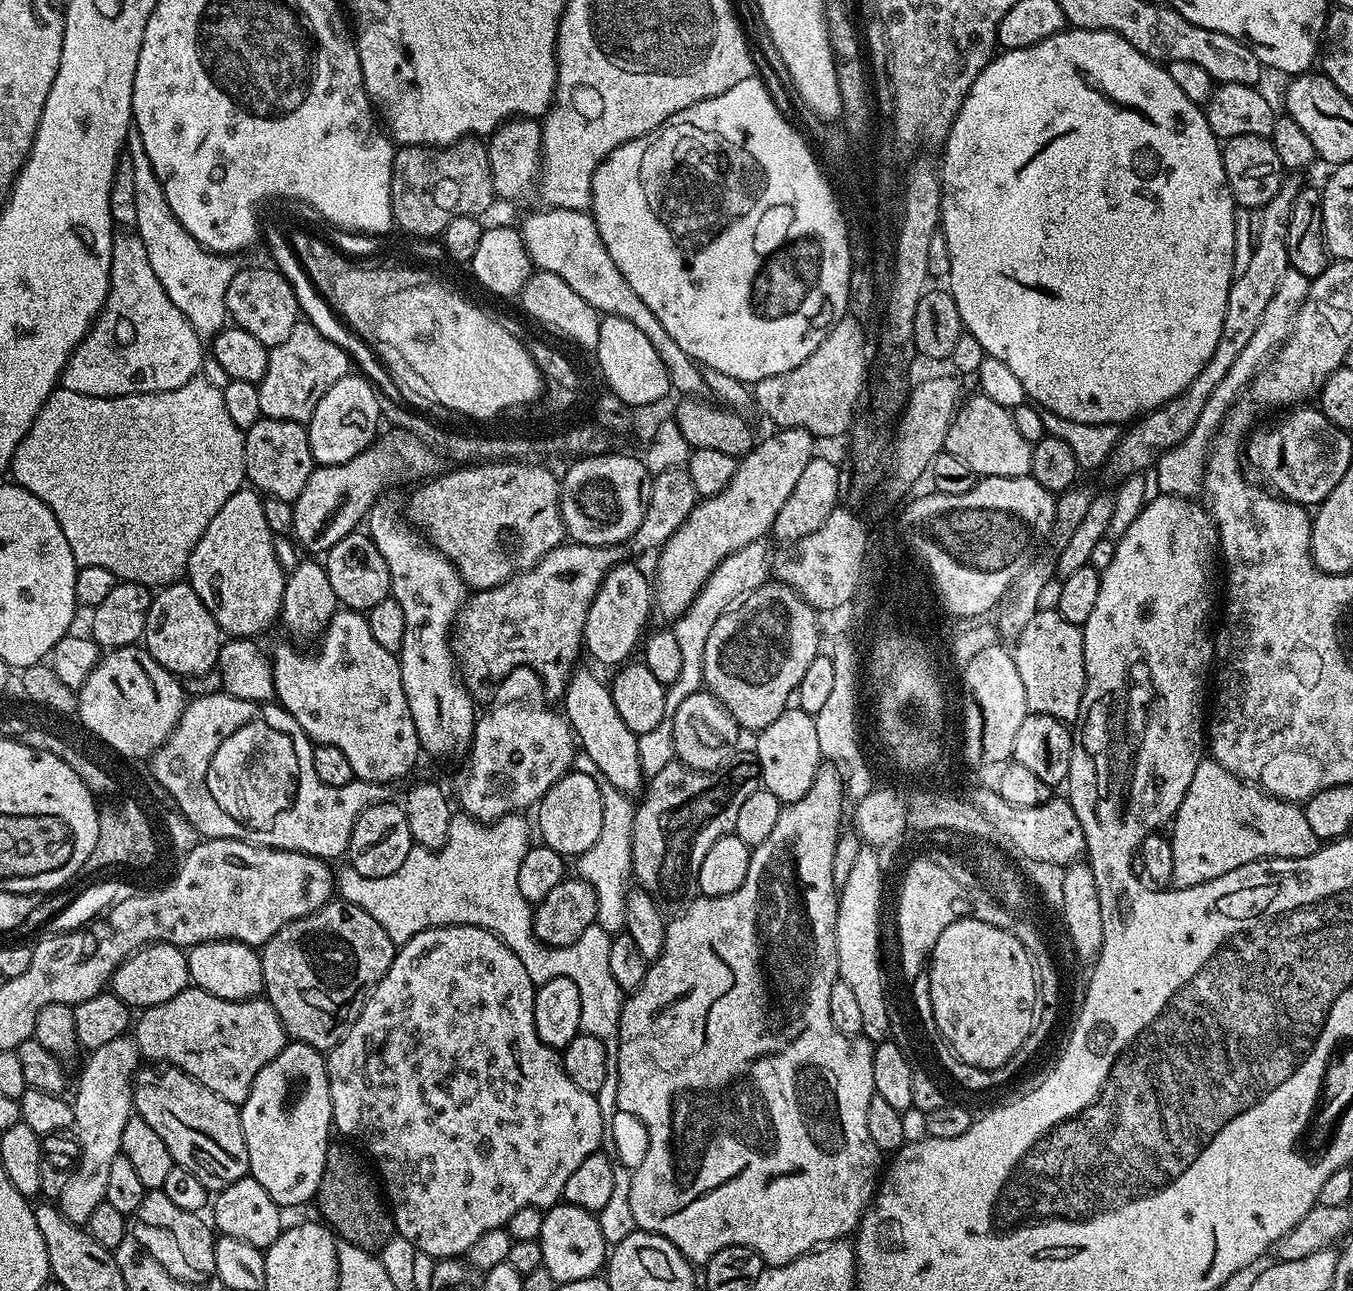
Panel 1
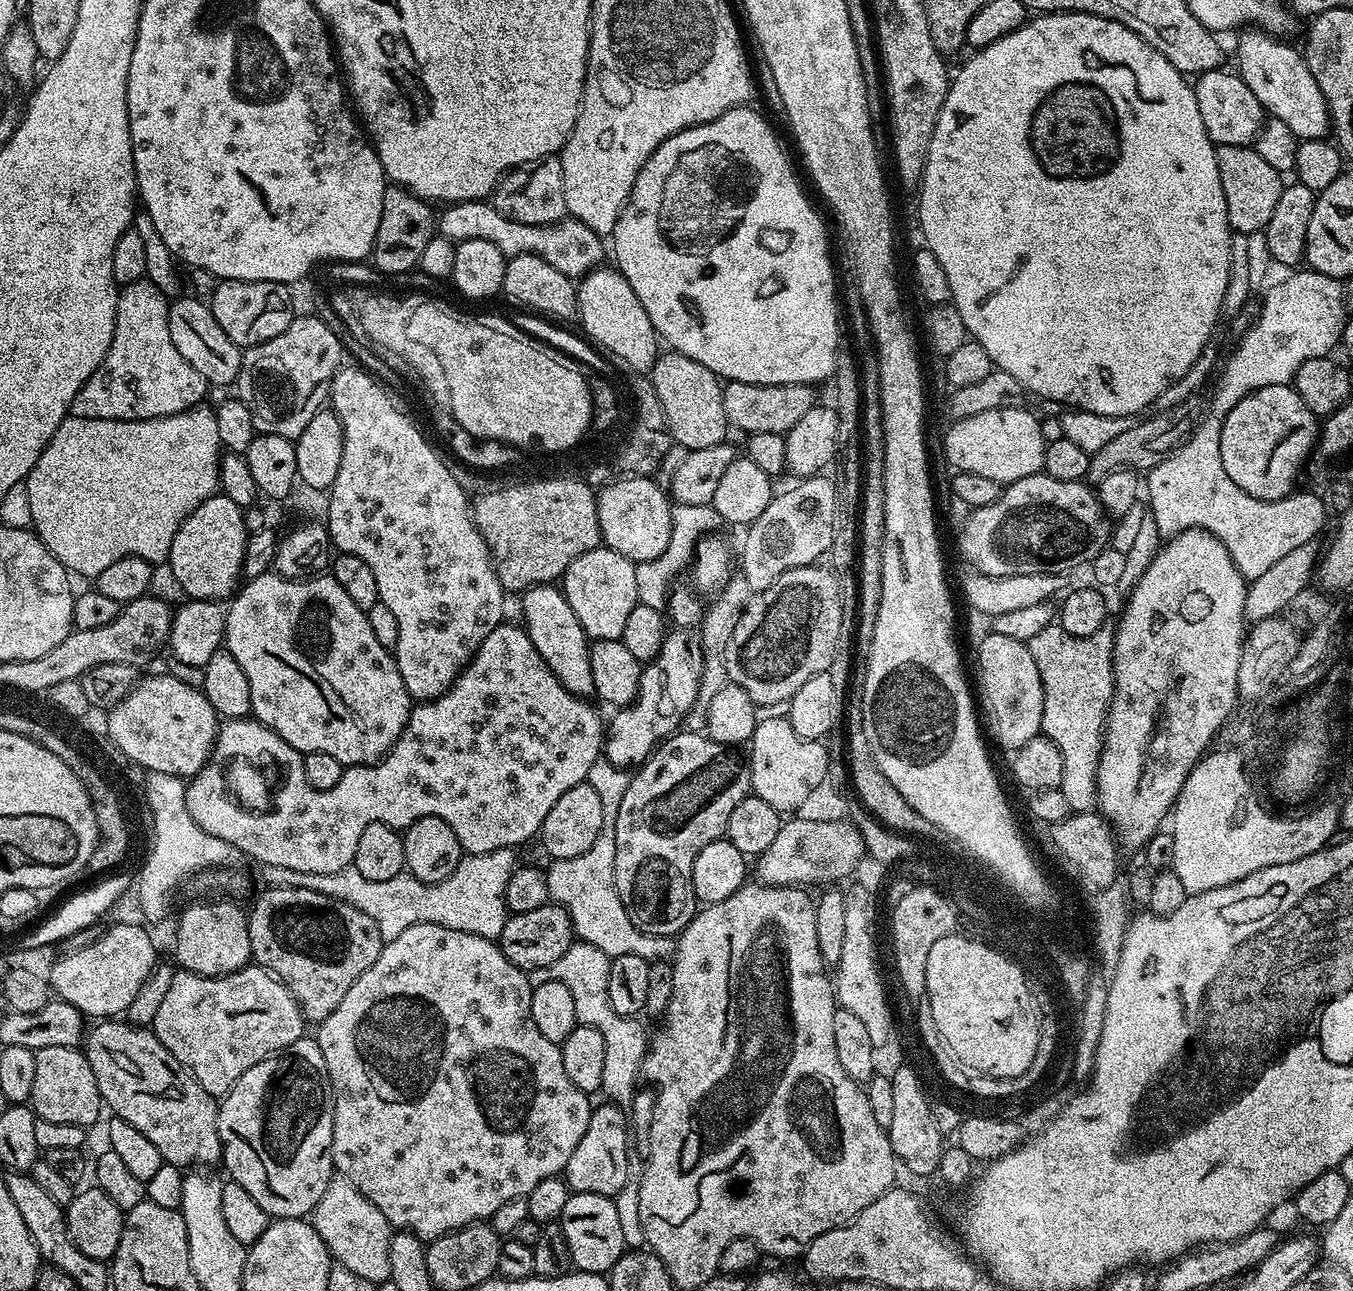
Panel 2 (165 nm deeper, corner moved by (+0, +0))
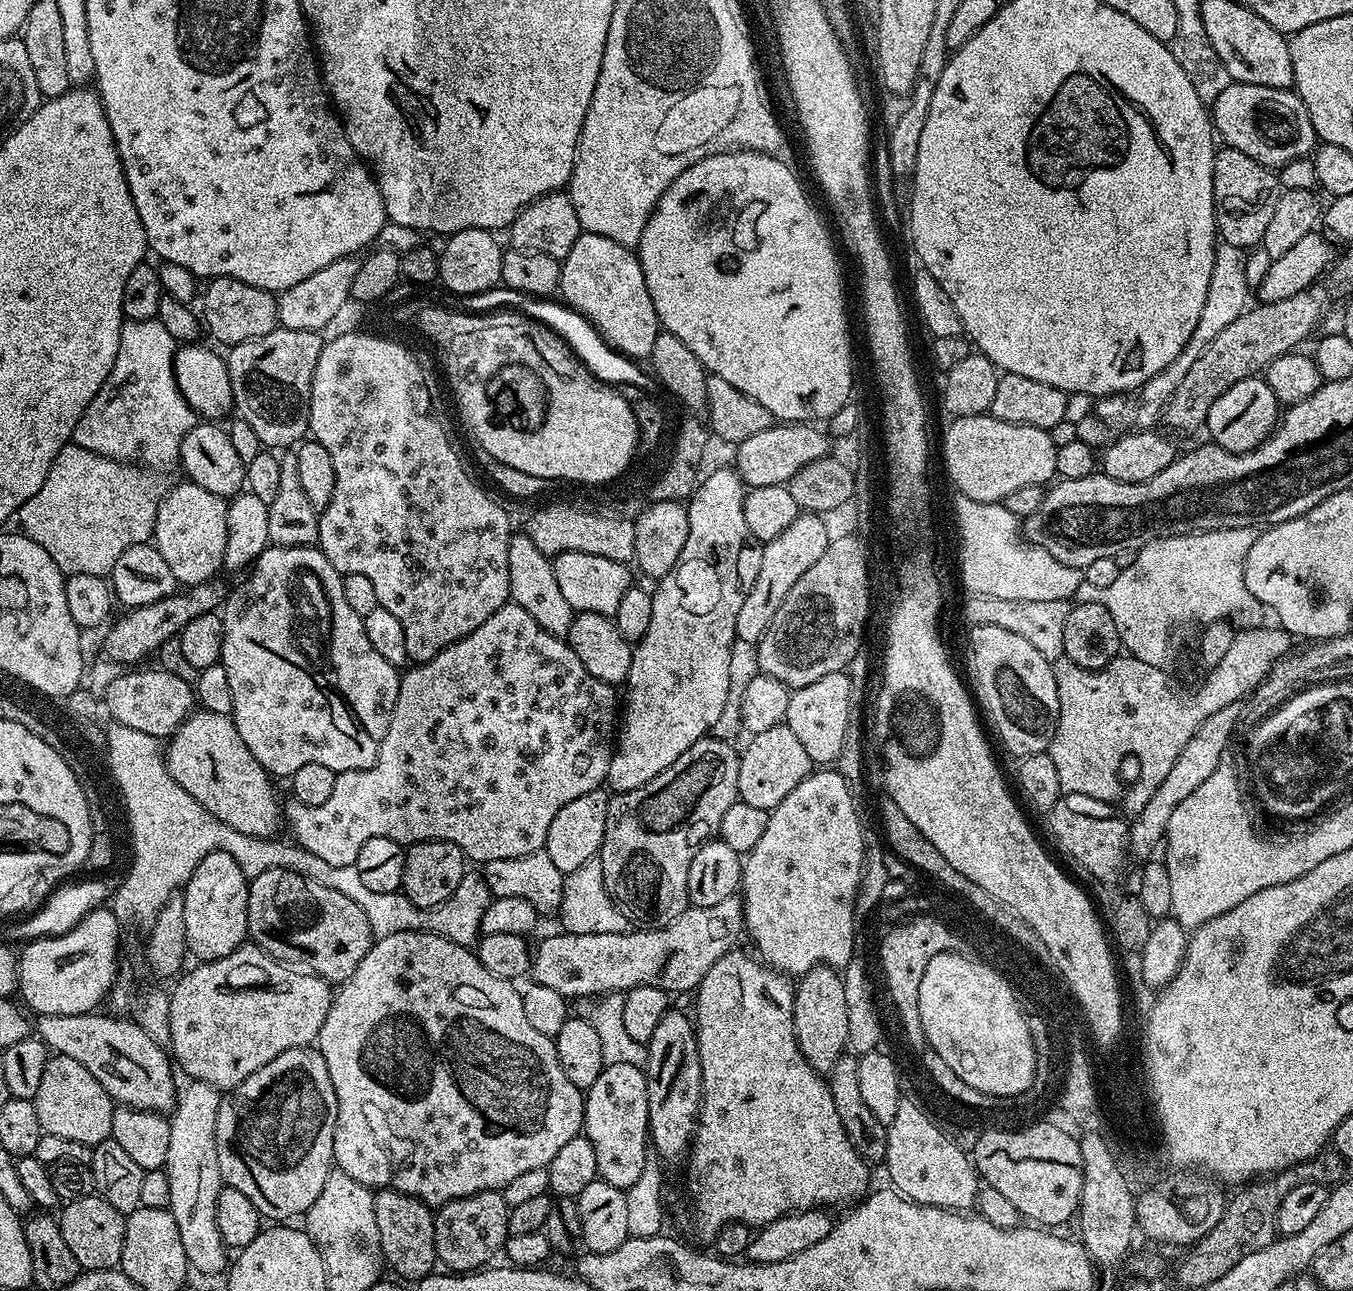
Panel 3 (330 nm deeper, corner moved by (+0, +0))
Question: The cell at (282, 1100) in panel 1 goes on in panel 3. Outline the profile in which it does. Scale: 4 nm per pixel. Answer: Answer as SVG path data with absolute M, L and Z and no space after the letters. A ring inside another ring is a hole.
M312 1046L307 1048L291 1048L282 1054L278 1054L278 1058L274 1058L274 1062L266 1062L266 1066L262 1066L262 1070L254 1070L254 1074L250 1074L250 1078L246 1078L246 1082L242 1082L238 1086L227 1089L220 1097L220 1105L218 1106L218 1126L216 1127L216 1149L218 1150L218 1166L220 1167L221 1181L227 1187L234 1190L242 1190L242 1194L246 1194L246 1198L250 1198L250 1202L254 1202L254 1206L260 1211L261 1217L270 1219L272 1222L288 1222L291 1216L297 1218L303 1217L305 1212L310 1210L310 1206L314 1204L314 1200L318 1198L318 1194L322 1194L322 1186L326 1186L326 1178L334 1170L334 1126L336 1125L336 1115L338 1114L338 1102L334 1094L334 1082L330 1082L330 1070L326 1070L326 1062L322 1058L322 1054Z

